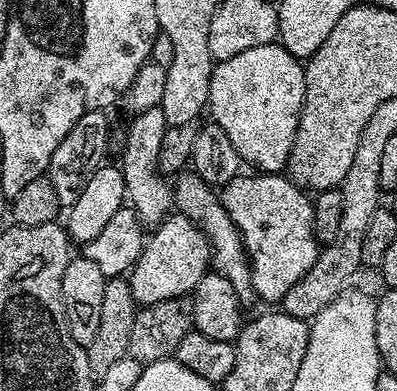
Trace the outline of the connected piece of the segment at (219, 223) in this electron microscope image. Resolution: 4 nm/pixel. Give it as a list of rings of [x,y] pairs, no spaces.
[[[188,171],[181,174],[173,184],[173,202],[175,208],[184,216],[190,218],[196,226],[206,235],[212,251],[211,266],[217,273],[225,275],[234,286],[234,291],[242,303],[253,300],[255,293],[252,289],[251,264],[247,259],[240,231],[230,220],[228,212],[221,204],[215,190],[205,183],[195,172]]]

